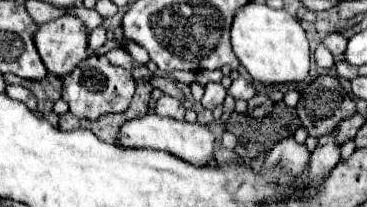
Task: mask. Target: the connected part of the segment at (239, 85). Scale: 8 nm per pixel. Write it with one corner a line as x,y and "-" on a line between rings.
238,77
232,81
228,93
234,97
234,99
250,99
256,95
256,87
252,81
248,81
246,77

